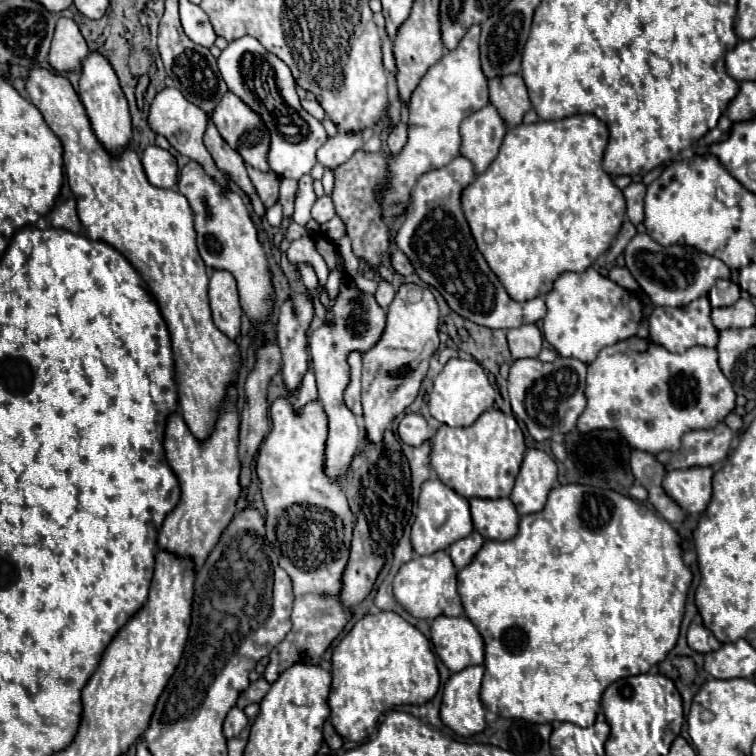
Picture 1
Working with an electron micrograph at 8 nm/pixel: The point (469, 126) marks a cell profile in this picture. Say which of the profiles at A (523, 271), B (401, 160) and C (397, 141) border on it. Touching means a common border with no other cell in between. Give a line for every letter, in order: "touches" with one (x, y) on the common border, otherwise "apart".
A: touches (496, 154)
B: touches (461, 123)
C: apart

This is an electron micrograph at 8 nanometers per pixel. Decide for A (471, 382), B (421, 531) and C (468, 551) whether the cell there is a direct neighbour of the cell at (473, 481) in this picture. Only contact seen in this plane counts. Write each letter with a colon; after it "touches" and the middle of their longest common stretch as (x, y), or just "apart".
A: touches (471, 423)
B: touches (450, 487)
C: apart

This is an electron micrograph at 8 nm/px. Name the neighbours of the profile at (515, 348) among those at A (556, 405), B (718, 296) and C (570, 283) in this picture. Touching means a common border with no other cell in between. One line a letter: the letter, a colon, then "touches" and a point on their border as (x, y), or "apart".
A: touches (516, 360)
B: apart
C: touches (542, 335)

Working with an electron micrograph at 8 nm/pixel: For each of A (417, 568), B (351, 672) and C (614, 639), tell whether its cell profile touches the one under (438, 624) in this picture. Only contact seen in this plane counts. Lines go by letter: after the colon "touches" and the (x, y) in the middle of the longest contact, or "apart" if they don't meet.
A: touches (448, 615)
B: touches (432, 648)
C: touches (480, 635)

